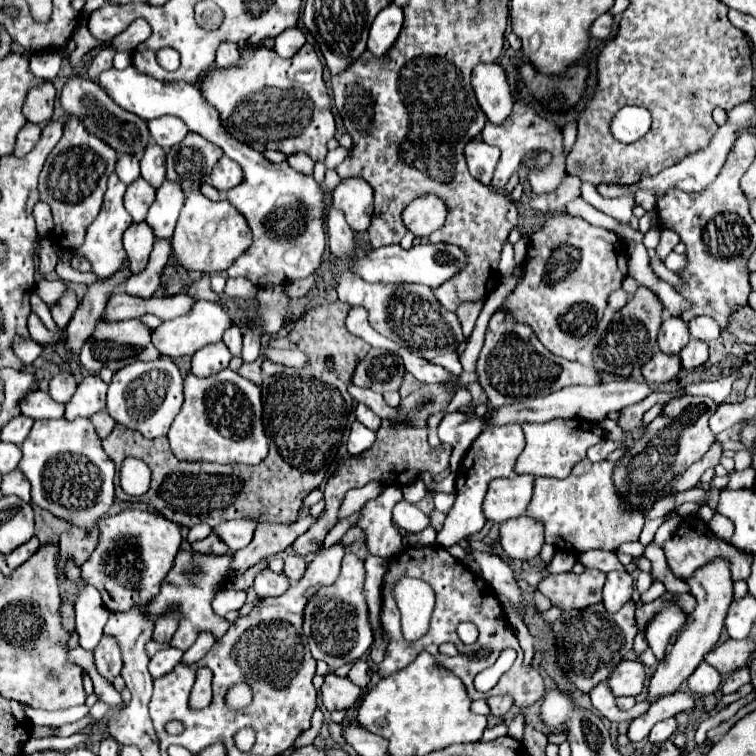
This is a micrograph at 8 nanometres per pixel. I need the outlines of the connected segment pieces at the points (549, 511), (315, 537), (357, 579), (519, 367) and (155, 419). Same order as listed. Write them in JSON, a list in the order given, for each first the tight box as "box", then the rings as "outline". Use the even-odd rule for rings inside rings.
[{"box":[526,458,644,554],"outline":[[[584,458],[580,464],[576,464],[572,474],[564,480],[560,480],[560,478],[536,478],[534,496],[532,496],[532,502],[526,510],[526,514],[528,514],[528,518],[534,518],[534,520],[544,524],[546,544],[550,544],[562,552],[580,554],[580,552],[586,552],[592,548],[616,550],[624,542],[636,542],[638,540],[642,526],[644,526],[644,510],[642,508],[630,508],[628,500],[624,500],[624,496],[618,494],[614,480],[612,480],[614,468],[616,468],[616,462],[606,462],[606,460],[604,462],[590,462],[588,458]]]},{"box":[292,374,454,556],"outline":[[[412,374],[404,376],[402,388],[400,388],[400,396],[402,402],[398,408],[402,408],[402,418],[400,420],[392,420],[392,422],[382,422],[378,432],[376,432],[376,440],[372,444],[372,448],[368,448],[368,452],[362,452],[360,456],[352,456],[346,454],[338,460],[338,466],[334,470],[334,474],[328,478],[326,488],[324,488],[324,500],[326,500],[326,510],[324,516],[302,536],[298,536],[292,544],[294,552],[300,556],[308,556],[312,552],[318,552],[322,548],[322,542],[328,534],[328,530],[338,522],[338,506],[344,500],[344,494],[350,488],[360,488],[372,480],[382,482],[384,486],[398,486],[404,488],[408,484],[412,484],[414,480],[418,480],[418,476],[422,476],[424,472],[430,472],[432,478],[440,472],[444,472],[450,466],[450,454],[452,448],[450,446],[438,446],[432,448],[428,444],[428,428],[426,428],[426,420],[432,414],[438,414],[440,410],[444,410],[450,402],[450,398],[454,396],[454,388],[444,388],[444,384],[420,384]],[[330,508],[336,508],[336,514],[330,514]]]},{"box":[304,554,372,670],"outline":[[[346,554],[342,560],[340,578],[332,586],[320,588],[304,610],[304,634],[314,660],[324,660],[330,670],[336,670],[348,662],[356,662],[368,652],[372,640],[372,628],[368,624],[366,600],[362,594],[364,586],[364,564],[358,556]]]},{"box":[476,314,602,408],"outline":[[[510,314],[504,316],[500,328],[486,330],[486,342],[478,358],[476,374],[494,408],[512,404],[512,400],[522,400],[528,396],[546,396],[574,384],[592,386],[602,382],[594,366],[584,366],[580,362],[568,362],[560,356],[554,356],[538,342],[530,326],[518,324]]]},{"box":[106,356,182,438],"outline":[[[162,356],[152,362],[128,364],[112,376],[106,394],[106,410],[108,414],[122,426],[132,428],[146,438],[166,436],[172,420],[178,416],[182,408],[182,376],[178,366]]]}]

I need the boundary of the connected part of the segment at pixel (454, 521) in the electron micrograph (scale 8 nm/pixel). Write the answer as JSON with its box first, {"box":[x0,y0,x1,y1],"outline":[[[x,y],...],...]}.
{"box":[436,424,524,548],"outline":[[[520,424],[488,428],[474,440],[472,448],[468,450],[468,454],[464,456],[464,460],[460,464],[458,478],[456,478],[456,502],[446,516],[444,528],[438,532],[436,544],[450,548],[452,544],[460,542],[462,538],[476,534],[484,526],[486,518],[482,514],[482,500],[486,496],[488,482],[498,476],[510,476],[514,472],[516,458],[520,456],[522,450],[524,450],[524,432],[522,432]]]}

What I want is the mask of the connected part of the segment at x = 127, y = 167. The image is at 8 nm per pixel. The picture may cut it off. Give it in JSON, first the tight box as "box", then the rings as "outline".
{"box":[116,154,140,186],"outline":[[[130,154],[120,156],[118,162],[116,162],[116,174],[118,174],[118,178],[120,178],[126,186],[132,184],[132,182],[140,176],[138,158],[136,158],[136,156],[130,156]]]}

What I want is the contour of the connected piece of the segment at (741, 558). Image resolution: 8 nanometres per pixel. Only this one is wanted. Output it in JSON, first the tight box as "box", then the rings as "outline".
{"box":[664,516,752,582],"outline":[[[686,516],[682,520],[682,524],[678,526],[678,530],[672,534],[672,538],[668,542],[664,542],[664,554],[668,560],[670,570],[674,572],[676,578],[680,580],[690,580],[692,574],[704,566],[710,564],[714,558],[726,558],[730,562],[730,574],[732,574],[732,582],[738,580],[746,580],[750,576],[750,566],[752,566],[752,554],[748,552],[740,552],[736,546],[728,544],[726,540],[720,540],[712,534],[712,530],[708,528],[706,522],[702,522],[698,516]]]}

